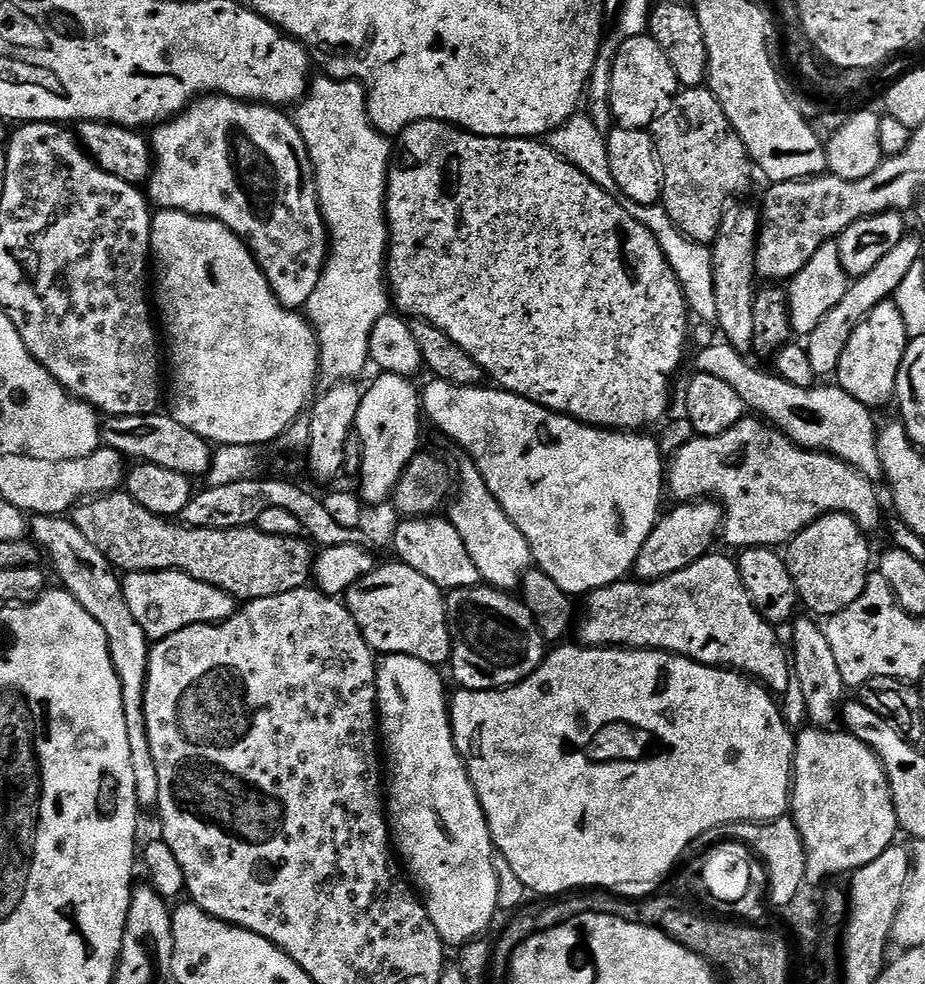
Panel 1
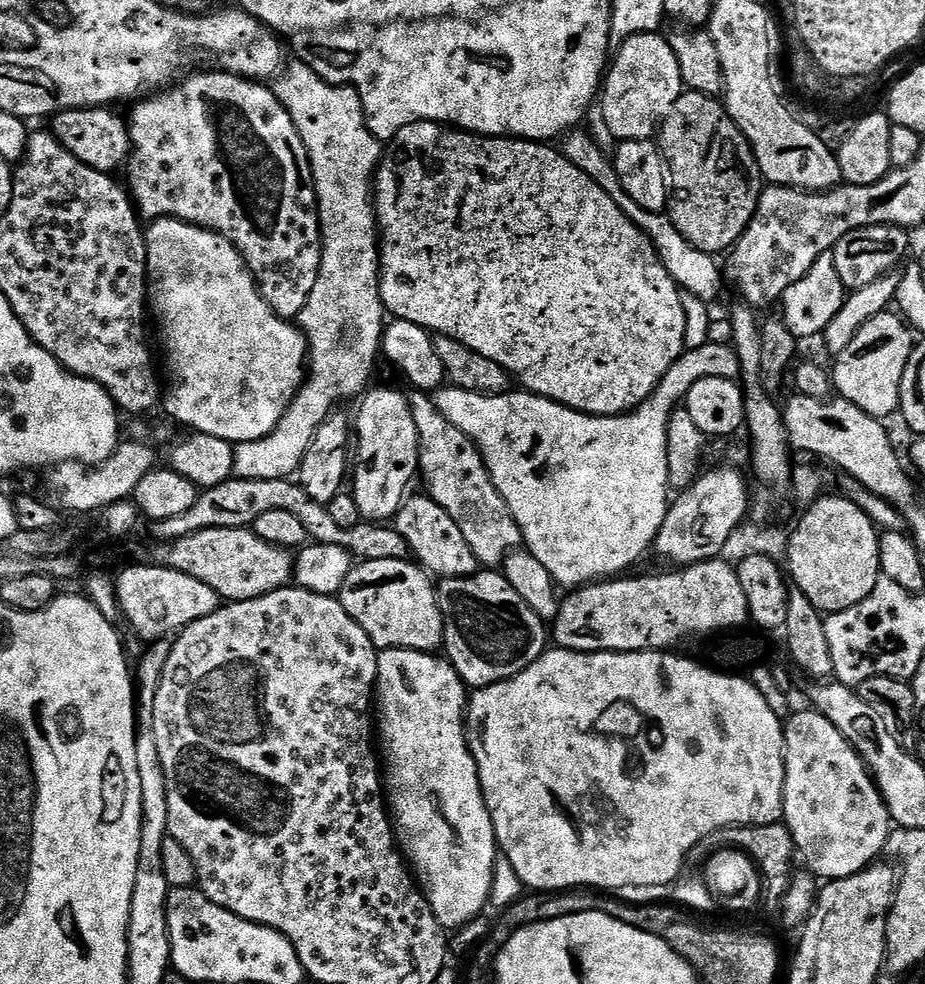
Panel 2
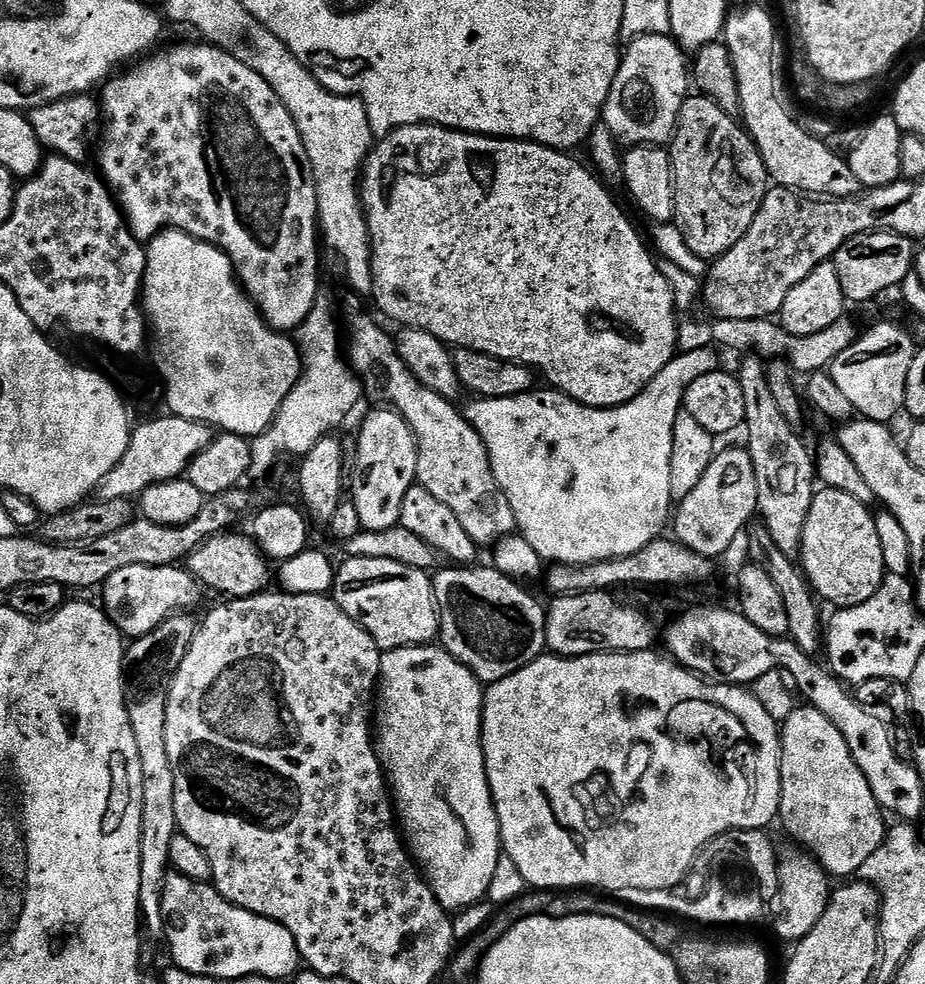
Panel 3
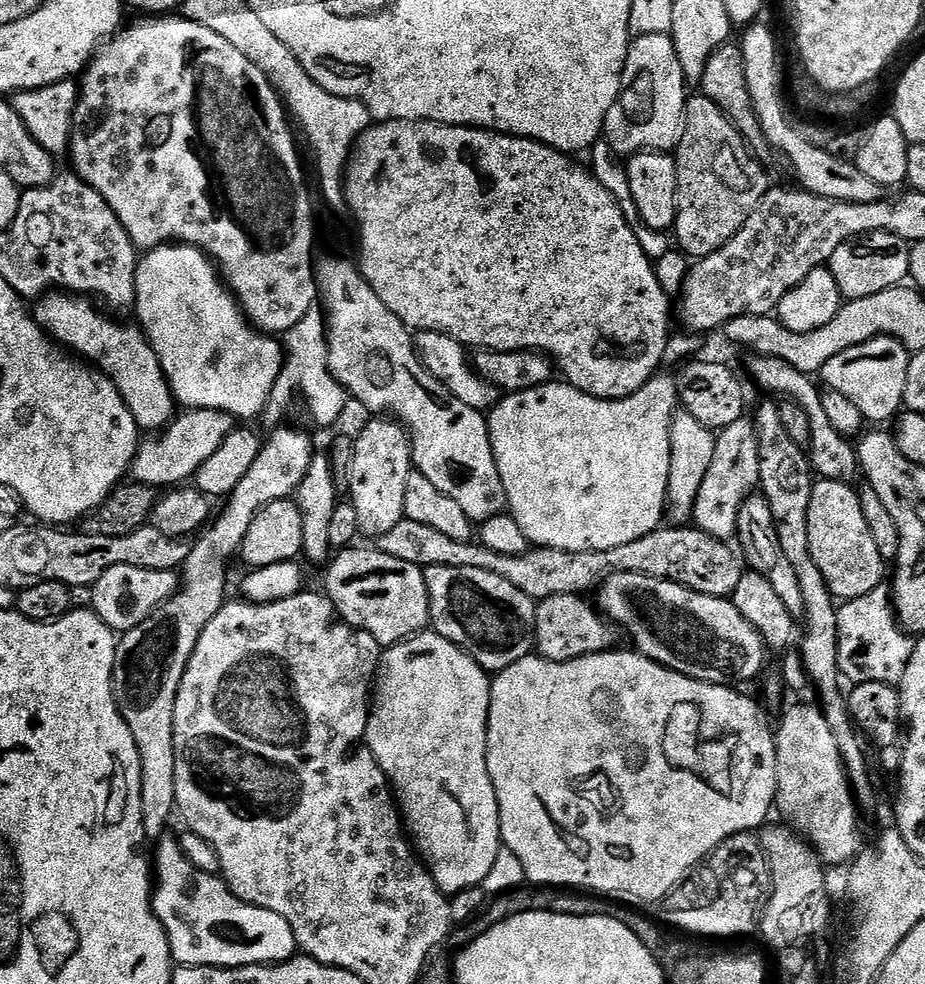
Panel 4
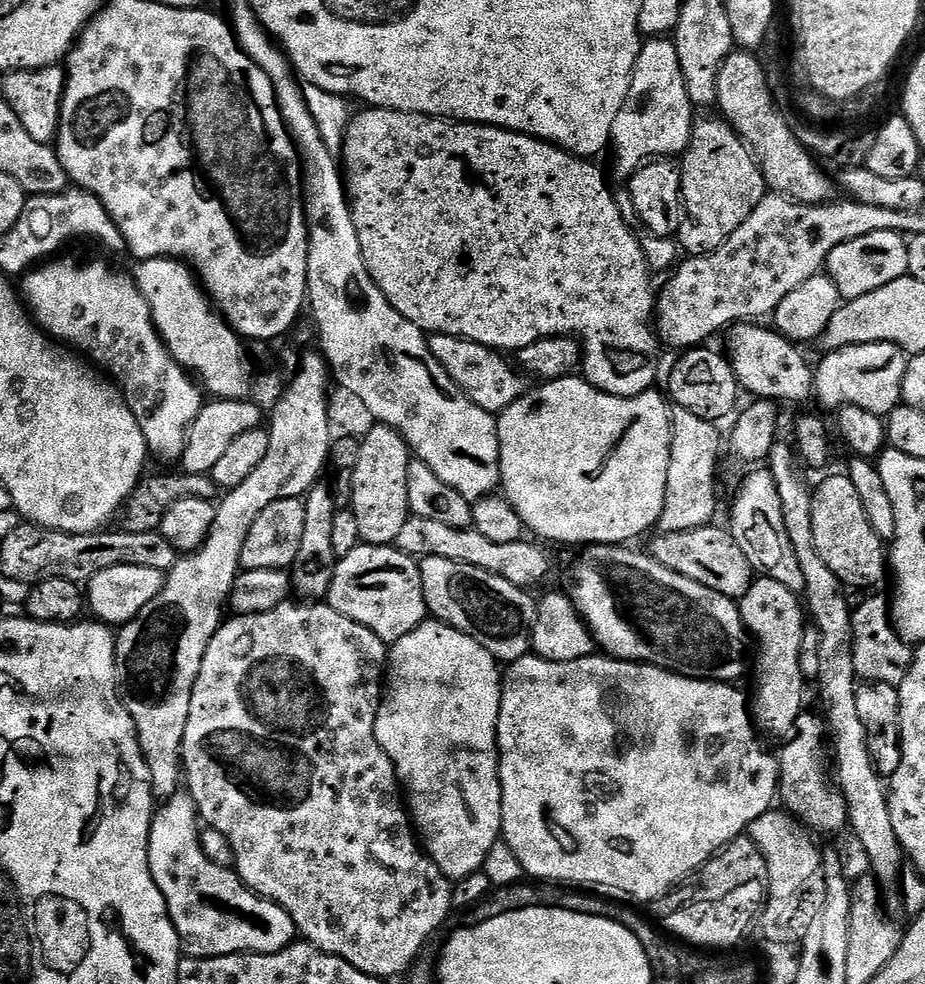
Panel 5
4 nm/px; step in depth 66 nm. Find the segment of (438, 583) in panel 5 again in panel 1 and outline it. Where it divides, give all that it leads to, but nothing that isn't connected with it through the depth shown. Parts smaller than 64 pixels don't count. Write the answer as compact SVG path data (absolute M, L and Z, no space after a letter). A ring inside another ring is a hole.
M477 586L451 589L447 593L446 603L448 606L448 625L452 635L450 669L452 668L452 676L457 680L457 685L460 688L468 688L472 692L509 688L522 682L530 674L534 674L534 670L544 661L546 655L544 635L540 633L536 619L530 614L523 599L499 588Z

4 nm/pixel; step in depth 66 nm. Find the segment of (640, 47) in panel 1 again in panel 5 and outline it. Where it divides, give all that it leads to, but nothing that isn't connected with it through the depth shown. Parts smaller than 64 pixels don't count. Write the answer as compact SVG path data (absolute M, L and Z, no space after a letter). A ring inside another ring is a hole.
M652 38L641 47L636 60L630 64L630 83L628 97L612 123L612 168L623 178L631 178L639 168L657 158L676 158L688 149L694 123L694 105L688 100L688 91L684 85L684 75L678 62L675 43L668 38Z

